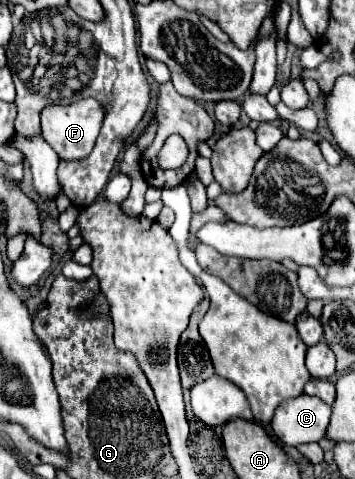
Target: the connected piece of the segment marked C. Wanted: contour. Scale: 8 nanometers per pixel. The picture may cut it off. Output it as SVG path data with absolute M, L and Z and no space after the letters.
M299 395L279 405L271 421L271 429L283 445L299 447L303 443L321 441L325 437L329 417L331 407L319 397Z

